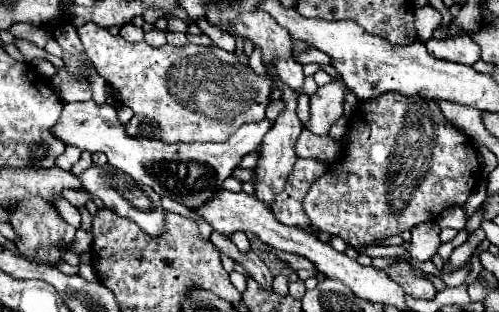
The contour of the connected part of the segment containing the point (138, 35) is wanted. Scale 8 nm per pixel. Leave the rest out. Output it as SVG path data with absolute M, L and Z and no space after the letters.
M125 23L123 27L121 27L121 37L123 39L127 39L127 41L131 41L131 43L137 43L137 41L143 41L143 27L137 27L137 25L133 25L133 23Z

